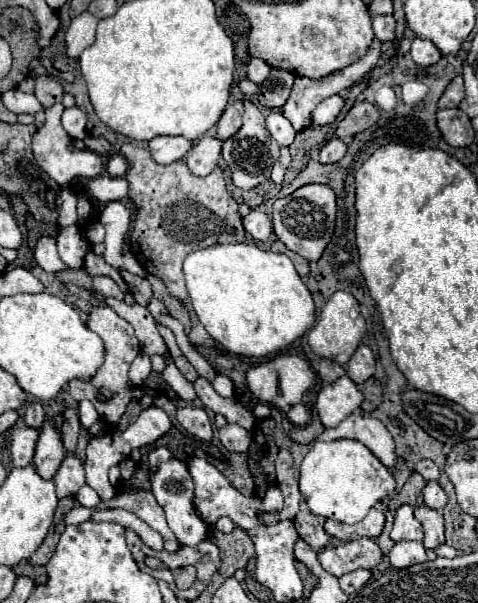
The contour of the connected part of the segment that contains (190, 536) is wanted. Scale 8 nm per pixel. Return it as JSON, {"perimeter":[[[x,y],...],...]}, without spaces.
{"perimeter":[[[170,459],[170,461],[162,463],[158,467],[158,471],[150,473],[150,483],[152,483],[152,493],[158,501],[158,505],[164,509],[168,527],[174,531],[176,539],[188,547],[196,547],[200,541],[204,541],[208,535],[208,525],[200,517],[196,517],[196,513],[194,513],[194,507],[192,507],[194,485],[192,485],[192,477],[188,473],[188,467],[178,459]]]}

